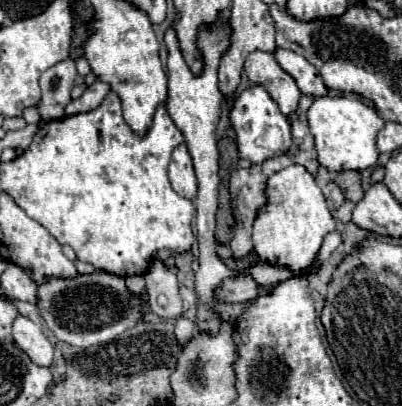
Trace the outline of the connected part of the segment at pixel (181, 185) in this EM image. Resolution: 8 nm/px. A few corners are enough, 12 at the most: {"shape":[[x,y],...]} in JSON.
{"shape":[[185,144],[173,150],[169,180],[183,198],[197,196],[193,160]]}

